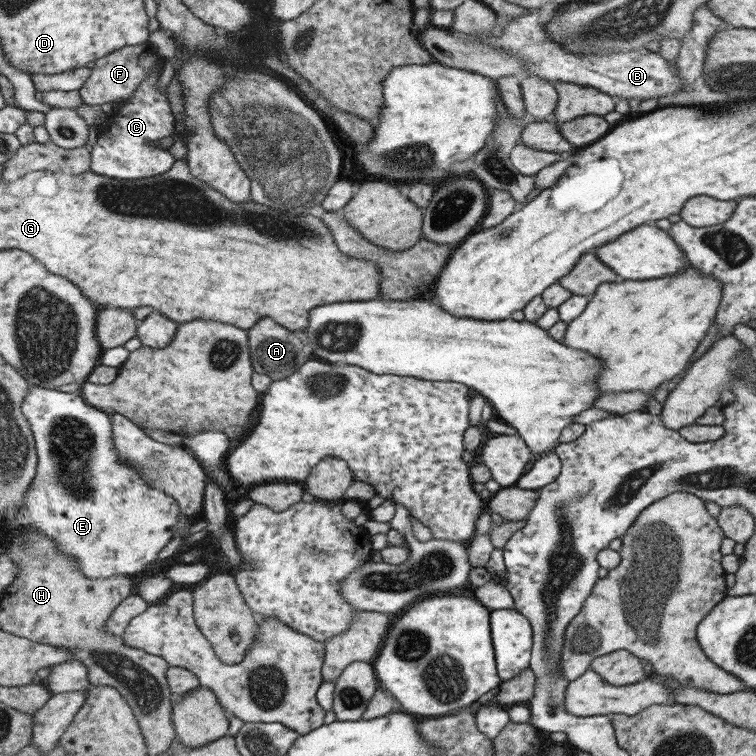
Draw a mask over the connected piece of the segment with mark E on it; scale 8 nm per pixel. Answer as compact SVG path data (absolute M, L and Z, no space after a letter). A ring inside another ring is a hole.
M29 384L28 391L23 397L20 404L20 411L25 417L30 431L32 432L34 447L36 450L36 471L29 490L24 495L23 510L17 514L14 524L28 524L36 530L40 530L47 538L55 543L56 549L66 556L72 556L76 560L76 568L87 578L107 578L108 576L131 575L137 572L143 572L145 568L149 568L151 564L157 562L157 554L159 550L167 544L172 535L176 532L175 523L180 514L178 504L174 498L167 493L161 492L148 485L138 473L135 467L132 467L127 461L118 457L117 451L113 450L114 446L111 440L111 419L110 416L102 409L96 409L88 405L80 395L57 391L55 389L41 388L40 386L32 386Z

